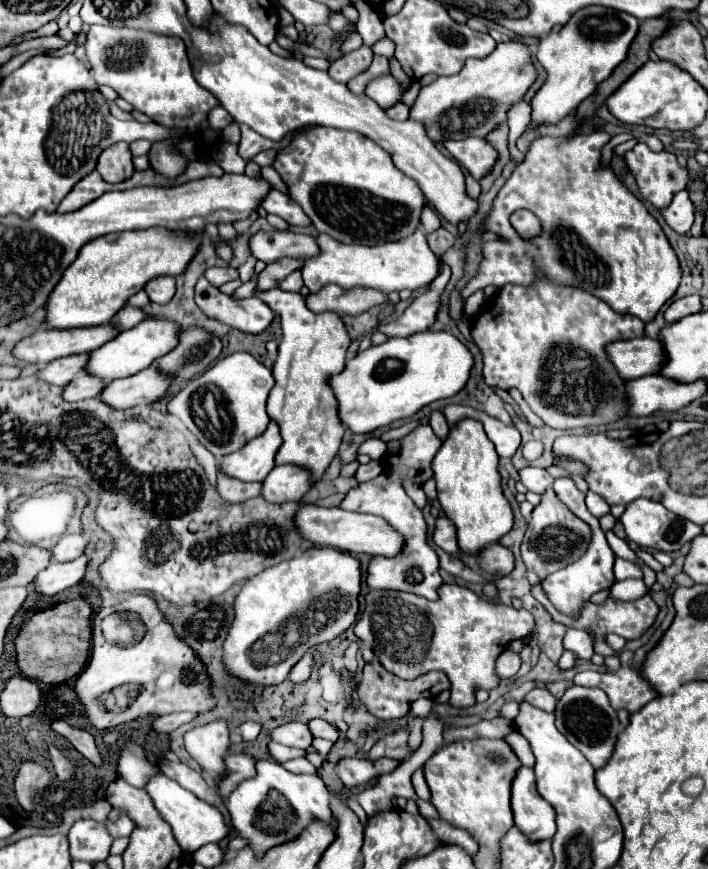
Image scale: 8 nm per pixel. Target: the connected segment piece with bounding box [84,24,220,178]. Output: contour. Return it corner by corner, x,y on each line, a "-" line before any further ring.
94,24
86,32
84,48
92,66
92,76
98,84
114,88
120,98
130,102
134,110
146,114
152,122
176,130
172,138
154,142
148,156
154,172
164,178
178,178
190,162
178,144
188,138
200,138
200,142
206,144
204,132
212,130
208,124
208,112
220,104
212,92
196,82
184,40
148,30

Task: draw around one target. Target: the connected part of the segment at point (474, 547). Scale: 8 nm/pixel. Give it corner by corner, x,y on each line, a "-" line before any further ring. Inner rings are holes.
464,418
450,428
448,438
432,460
438,500
444,514
456,524
462,552
478,554
488,542
500,540
512,528
512,510
500,488
498,454
488,440
482,422

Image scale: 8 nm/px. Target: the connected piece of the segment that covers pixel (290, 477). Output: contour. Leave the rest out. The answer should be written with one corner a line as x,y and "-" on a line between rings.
284,464
272,468
272,472
262,482
262,496
266,502
284,504
300,502
300,498
310,490
312,478
304,468

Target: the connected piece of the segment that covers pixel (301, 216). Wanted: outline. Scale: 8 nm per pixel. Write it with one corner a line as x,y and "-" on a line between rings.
274,188
274,192
270,192
264,202
262,202
262,208
268,212
268,214
276,214
280,216
282,220
286,220
288,224
292,226
310,226
312,222
308,220
308,216
304,214
304,210
286,194
282,194
280,190

